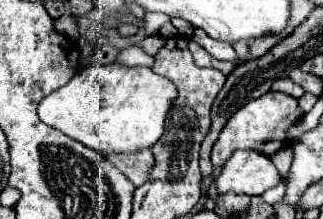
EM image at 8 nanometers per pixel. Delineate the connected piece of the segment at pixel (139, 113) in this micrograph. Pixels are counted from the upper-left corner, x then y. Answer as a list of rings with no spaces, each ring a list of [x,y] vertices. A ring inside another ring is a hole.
[[[111,62],[79,70],[73,80],[39,102],[37,114],[47,126],[93,148],[101,156],[117,152],[131,154],[151,148],[161,138],[173,98],[177,98],[173,82],[151,68]]]

